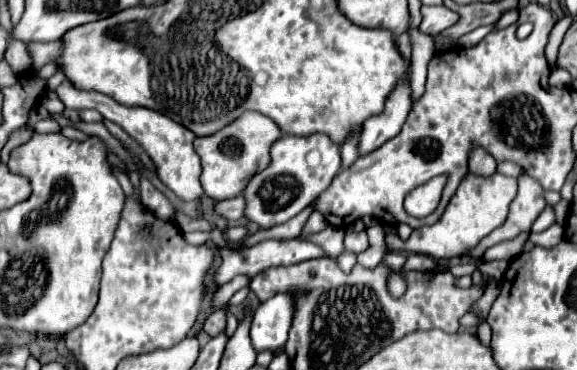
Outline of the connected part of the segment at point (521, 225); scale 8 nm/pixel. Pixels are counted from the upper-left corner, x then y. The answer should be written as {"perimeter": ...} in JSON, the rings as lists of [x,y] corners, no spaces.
{"perimeter":[[[523,174],[519,178],[519,194],[509,206],[509,216],[507,216],[505,224],[499,226],[497,230],[493,230],[489,236],[485,236],[475,248],[471,248],[469,256],[475,260],[481,260],[487,248],[513,240],[523,232],[531,232],[531,224],[535,222],[535,218],[539,216],[539,212],[545,206],[547,204],[543,198],[543,188],[533,178]]]}

